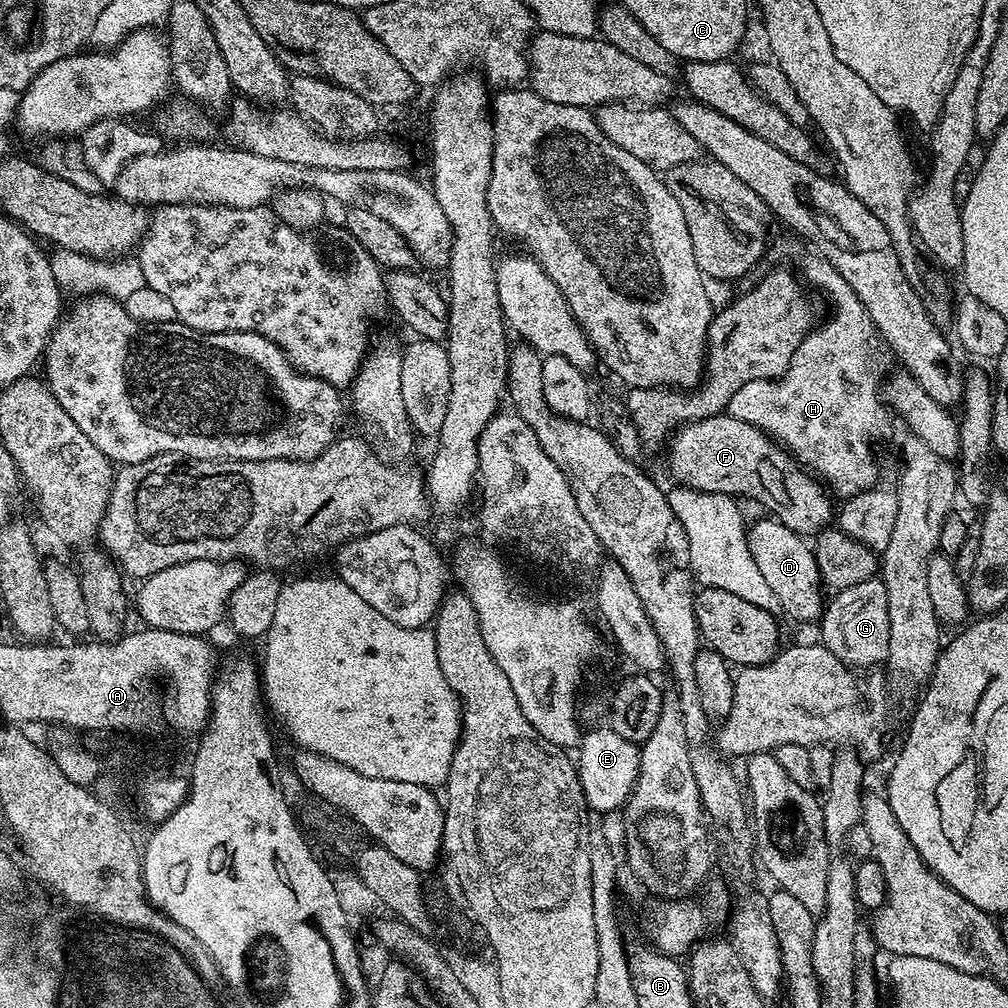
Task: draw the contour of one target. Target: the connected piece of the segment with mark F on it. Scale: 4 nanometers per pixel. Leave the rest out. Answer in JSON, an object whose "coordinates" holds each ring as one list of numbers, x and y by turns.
{"coordinates":[[727,414,695,420,692,424,677,428,667,448,668,468,672,471,677,485,693,488,699,492,717,492,733,498,757,496,772,511,769,513,775,519,805,538,815,537,833,523,833,497,826,491,825,485,815,475,805,471,777,441,755,428,750,422,744,422]]}

